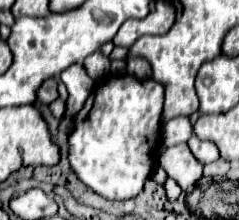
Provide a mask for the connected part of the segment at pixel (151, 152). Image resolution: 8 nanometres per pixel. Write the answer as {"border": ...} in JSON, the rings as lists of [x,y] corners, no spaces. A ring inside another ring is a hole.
{"border":[[[110,74],[102,80],[94,94],[88,96],[82,110],[74,118],[74,128],[68,136],[68,160],[76,176],[106,200],[128,200],[136,198],[142,190],[156,164],[156,146],[160,146],[162,132],[162,98],[164,90],[154,80],[138,80],[130,74]]]}

